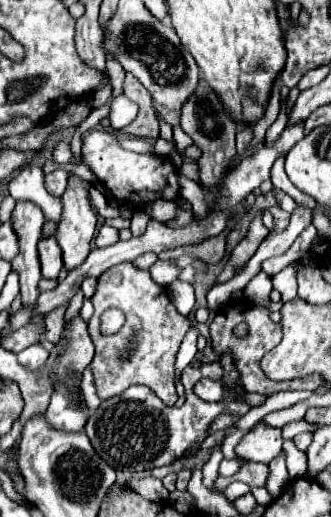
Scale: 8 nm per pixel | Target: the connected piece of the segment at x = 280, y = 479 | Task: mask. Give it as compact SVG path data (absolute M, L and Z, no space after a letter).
M284 451L278 455L278 457L274 457L272 461L270 461L270 477L268 477L268 483L266 483L266 489L272 493L272 497L278 497L278 495L282 495L282 491L286 489L286 485L288 485L288 471L286 471L286 465L284 465L284 459L286 459L286 455L284 455Z

